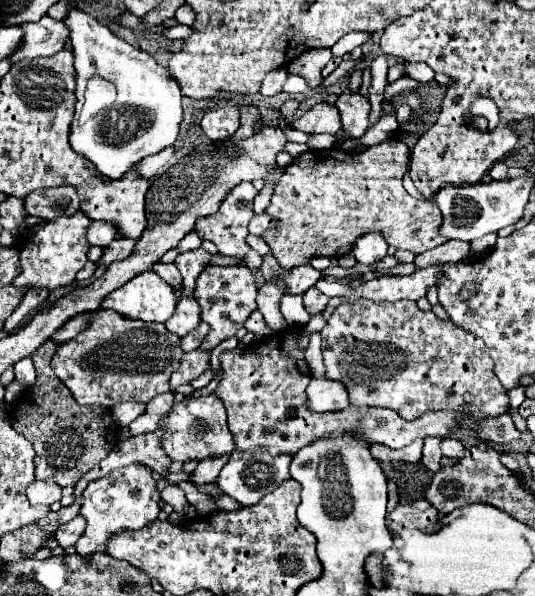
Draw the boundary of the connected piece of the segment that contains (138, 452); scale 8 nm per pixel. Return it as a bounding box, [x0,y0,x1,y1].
[75,429,173,501]

